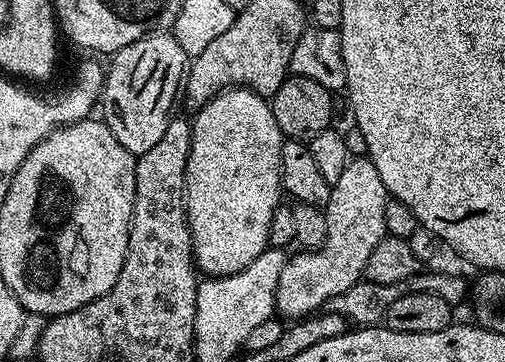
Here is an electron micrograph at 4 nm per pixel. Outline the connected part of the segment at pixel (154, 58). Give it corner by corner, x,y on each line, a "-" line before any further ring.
165,29
154,31
152,35
145,35
139,41
113,52
107,63
105,87
101,91
99,111
102,111
100,114
103,116
103,122
111,129
111,133
115,133
123,149
138,156
147,153
147,149
152,149
158,143
170,119
174,118
173,102
176,99
178,102
186,74
187,57
180,48
179,41
175,41
175,37

